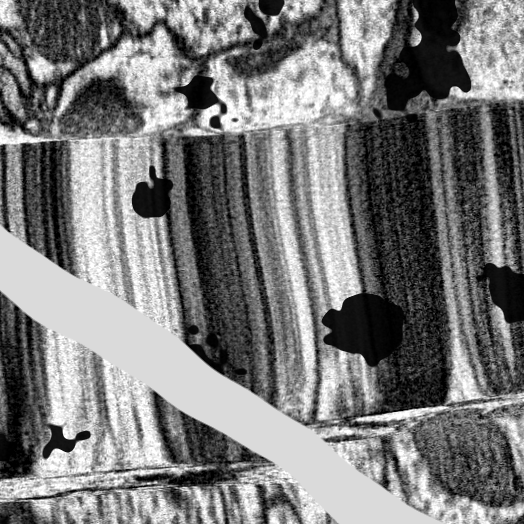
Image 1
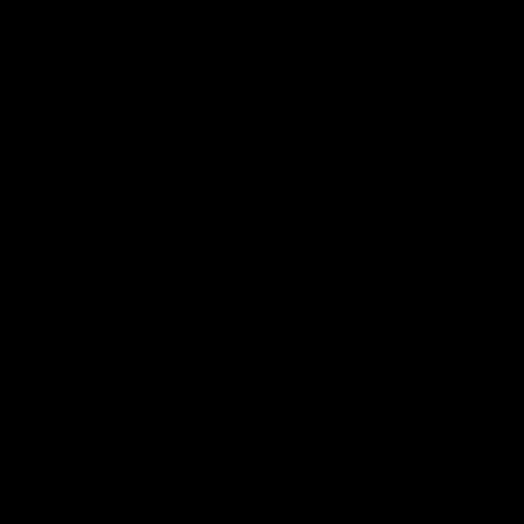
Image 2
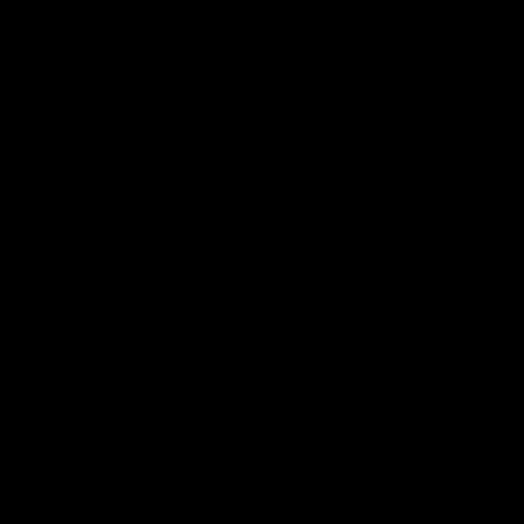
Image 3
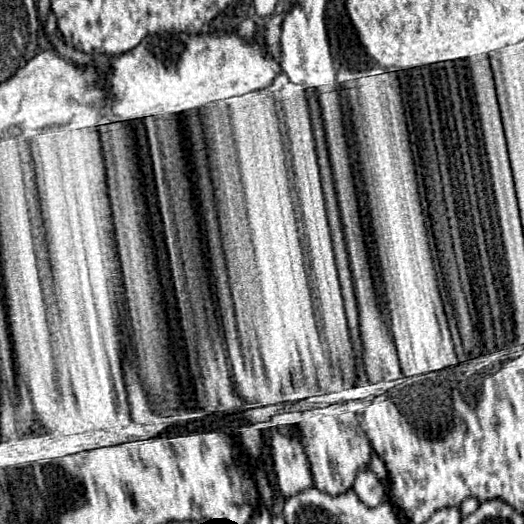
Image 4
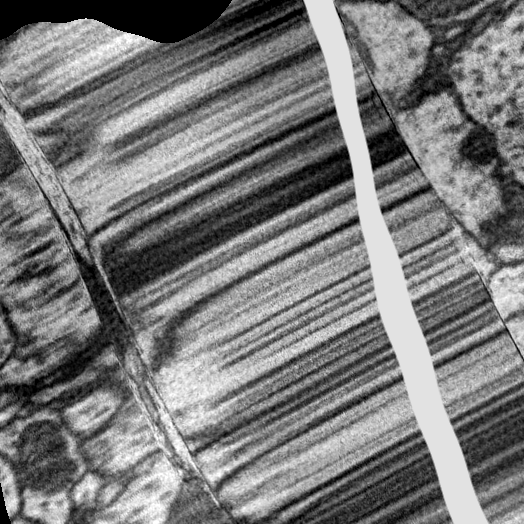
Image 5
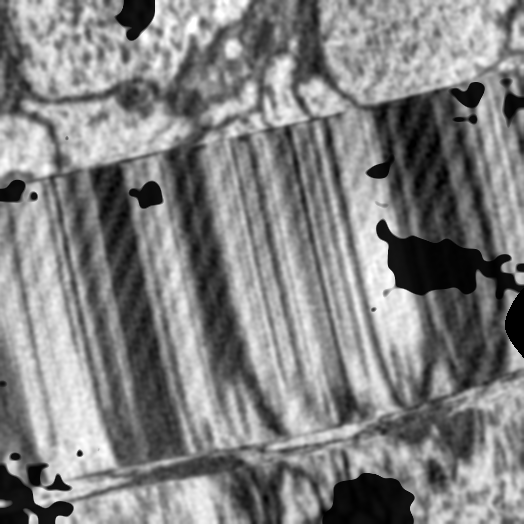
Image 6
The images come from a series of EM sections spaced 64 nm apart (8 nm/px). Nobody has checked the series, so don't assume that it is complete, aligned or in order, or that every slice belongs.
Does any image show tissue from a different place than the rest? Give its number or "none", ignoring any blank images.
none

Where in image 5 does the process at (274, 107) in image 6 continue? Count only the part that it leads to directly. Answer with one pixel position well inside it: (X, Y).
(512, 290)

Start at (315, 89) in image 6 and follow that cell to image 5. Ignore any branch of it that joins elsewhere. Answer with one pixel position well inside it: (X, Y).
(520, 328)

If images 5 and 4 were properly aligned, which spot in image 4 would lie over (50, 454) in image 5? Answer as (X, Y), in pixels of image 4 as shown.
(326, 514)

